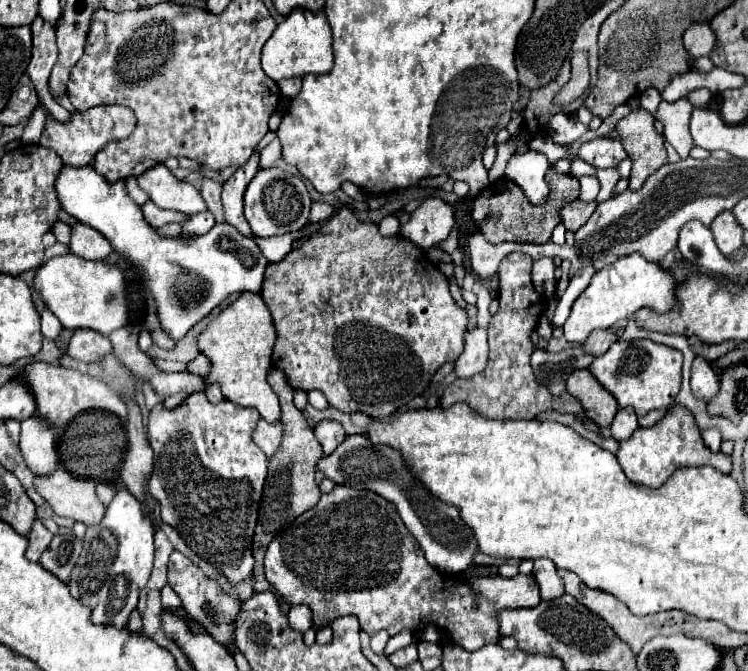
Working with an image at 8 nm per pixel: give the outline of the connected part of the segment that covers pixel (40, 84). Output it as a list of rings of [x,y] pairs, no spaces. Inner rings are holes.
[[[40,15],[32,23],[32,37],[34,37],[34,47],[32,47],[32,59],[28,65],[28,75],[38,91],[38,95],[44,99],[50,97],[48,93],[48,75],[52,67],[56,65],[56,29],[54,25],[46,23]]]

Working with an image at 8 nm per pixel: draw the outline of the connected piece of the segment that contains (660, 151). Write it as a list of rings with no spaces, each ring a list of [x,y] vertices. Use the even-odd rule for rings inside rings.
[[[636,109],[636,111],[630,113],[628,117],[624,117],[624,119],[618,123],[616,129],[618,129],[620,135],[624,137],[624,139],[622,139],[622,145],[624,145],[626,153],[628,153],[630,159],[632,159],[630,189],[636,191],[636,189],[640,189],[640,187],[644,185],[644,181],[648,179],[648,175],[652,175],[652,171],[660,169],[662,165],[668,163],[668,159],[666,159],[666,149],[664,149],[664,139],[662,139],[660,133],[656,133],[652,115],[650,115],[648,111],[644,111],[644,109]]]

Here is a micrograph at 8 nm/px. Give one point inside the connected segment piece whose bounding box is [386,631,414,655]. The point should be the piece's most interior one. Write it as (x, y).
(402, 639)

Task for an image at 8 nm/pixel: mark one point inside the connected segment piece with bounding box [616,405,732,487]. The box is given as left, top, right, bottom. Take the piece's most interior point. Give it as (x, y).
(649, 457)

